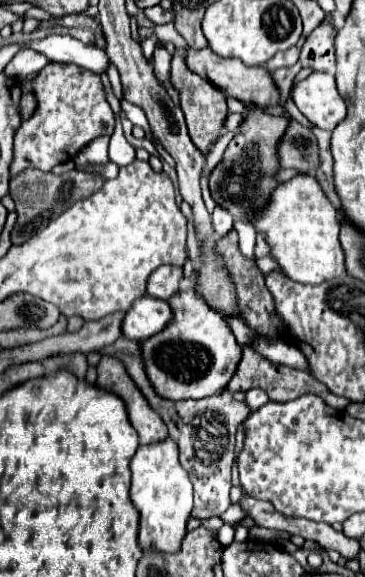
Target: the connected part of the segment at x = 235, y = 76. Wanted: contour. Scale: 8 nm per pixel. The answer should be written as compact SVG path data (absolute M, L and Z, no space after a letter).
M189 48L185 52L185 64L191 72L207 78L211 84L215 84L217 88L221 88L227 96L233 96L237 100L247 100L247 102L255 102L259 106L277 106L277 86L271 80L271 74L263 68L263 66L245 66L241 64L241 60L233 60L233 58L221 58L217 56L211 48Z

